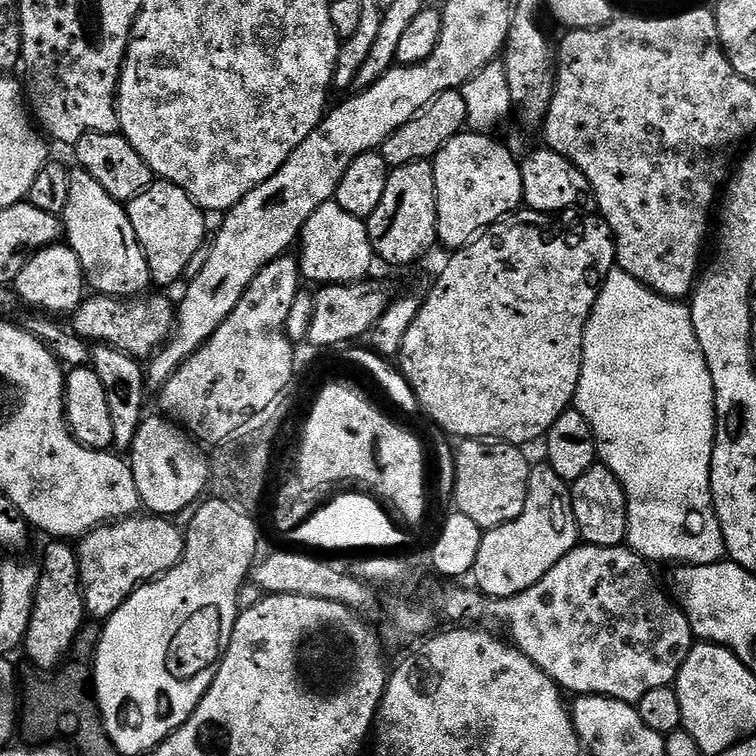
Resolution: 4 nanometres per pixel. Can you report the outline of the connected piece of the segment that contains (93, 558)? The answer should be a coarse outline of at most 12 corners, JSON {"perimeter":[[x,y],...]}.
{"perimeter":[[155,514],[76,548],[87,615],[107,621],[180,561],[185,533]]}

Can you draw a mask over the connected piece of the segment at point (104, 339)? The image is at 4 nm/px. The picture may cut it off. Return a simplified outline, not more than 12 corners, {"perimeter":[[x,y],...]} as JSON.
{"perimeter":[[92,294],[71,331],[144,362],[168,342],[176,308],[164,296]]}

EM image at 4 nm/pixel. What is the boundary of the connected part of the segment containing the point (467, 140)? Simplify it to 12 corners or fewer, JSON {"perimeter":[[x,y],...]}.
{"perimeter":[[465,130],[432,160],[438,226],[463,248],[524,204],[521,161]]}

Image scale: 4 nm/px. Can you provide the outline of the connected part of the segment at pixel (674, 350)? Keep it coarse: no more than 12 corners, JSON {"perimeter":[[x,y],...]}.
{"perimeter":[[619,270],[574,406],[627,547],[718,564],[714,382],[687,303]]}

